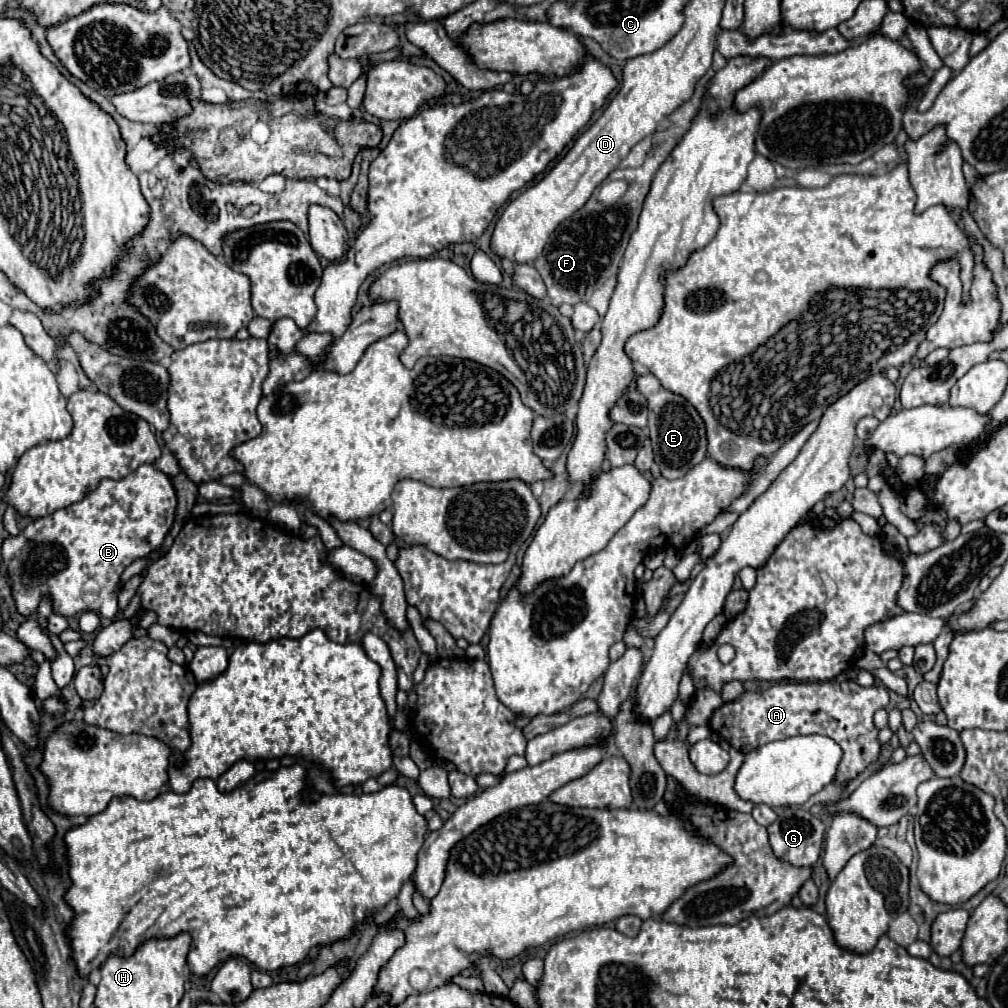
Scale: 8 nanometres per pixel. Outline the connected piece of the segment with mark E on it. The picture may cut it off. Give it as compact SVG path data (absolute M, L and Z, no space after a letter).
M653 375L637 377L637 387L649 401L651 445L661 475L665 479L679 479L687 475L695 465L699 465L707 457L707 435L703 419L687 399L667 391Z

